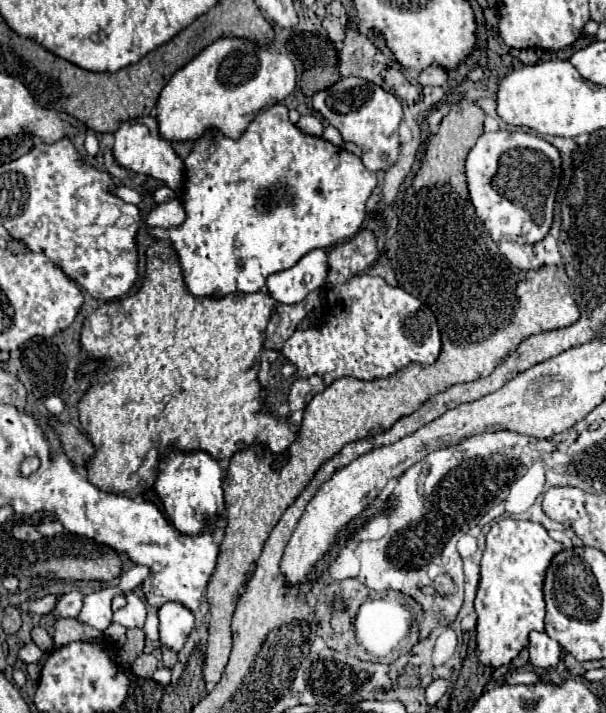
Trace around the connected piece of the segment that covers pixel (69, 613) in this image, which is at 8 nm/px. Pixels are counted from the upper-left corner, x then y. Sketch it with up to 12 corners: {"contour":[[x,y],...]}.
{"contour":[[78,591],[62,595],[54,619],[76,619],[84,595]]}

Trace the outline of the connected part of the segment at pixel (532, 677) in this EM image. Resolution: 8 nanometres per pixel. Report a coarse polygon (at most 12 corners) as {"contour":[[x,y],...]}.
{"contour":[[514,671],[504,683],[540,683],[532,671]]}

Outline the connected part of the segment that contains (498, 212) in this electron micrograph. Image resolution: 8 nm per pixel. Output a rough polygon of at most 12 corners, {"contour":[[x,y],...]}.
{"contour":[[526,131],[482,133],[466,159],[490,237],[542,241],[560,151]]}

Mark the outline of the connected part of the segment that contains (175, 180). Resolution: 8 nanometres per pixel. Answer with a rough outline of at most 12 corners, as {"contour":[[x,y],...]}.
{"contour":[[154,117],[122,123],[116,163],[184,185],[184,163],[160,137]]}

